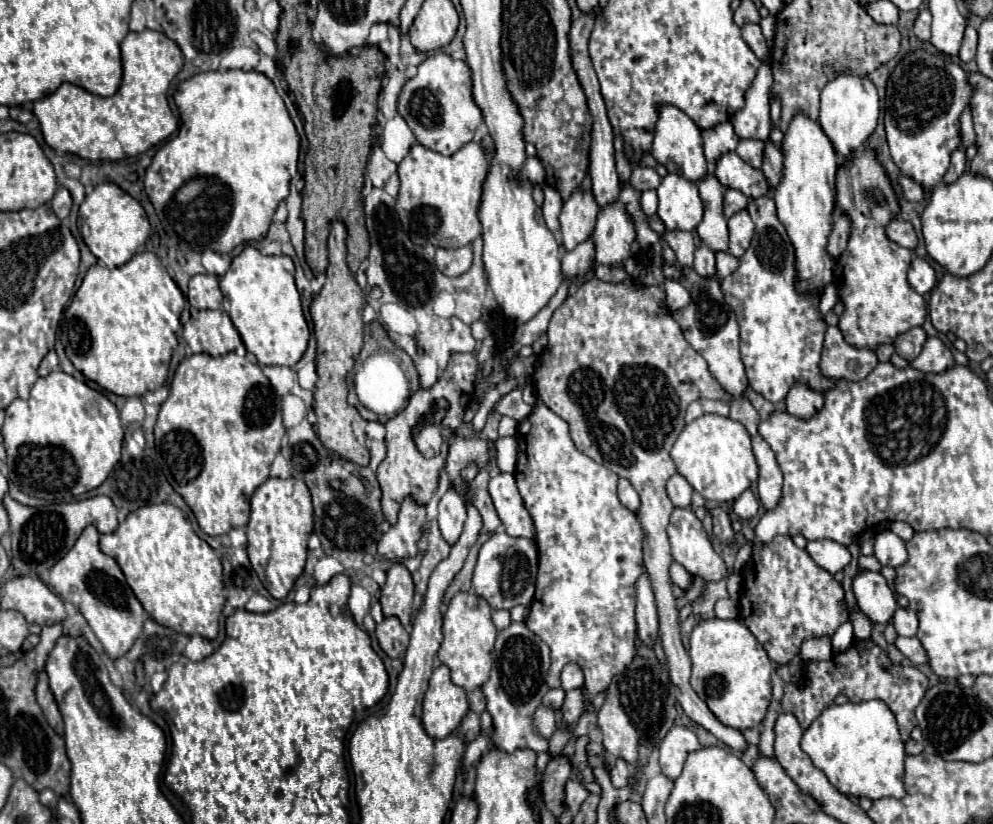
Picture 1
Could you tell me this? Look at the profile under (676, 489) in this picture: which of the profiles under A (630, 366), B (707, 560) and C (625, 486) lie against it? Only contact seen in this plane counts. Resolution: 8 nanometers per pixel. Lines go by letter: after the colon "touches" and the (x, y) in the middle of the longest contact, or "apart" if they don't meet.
A: touches (666, 490)
B: touches (683, 507)
C: apart

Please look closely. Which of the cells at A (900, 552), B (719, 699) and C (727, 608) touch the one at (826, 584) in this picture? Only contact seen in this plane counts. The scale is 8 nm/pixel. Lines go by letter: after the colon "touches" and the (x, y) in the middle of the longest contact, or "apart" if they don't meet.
A: apart
B: touches (757, 640)
C: touches (739, 609)

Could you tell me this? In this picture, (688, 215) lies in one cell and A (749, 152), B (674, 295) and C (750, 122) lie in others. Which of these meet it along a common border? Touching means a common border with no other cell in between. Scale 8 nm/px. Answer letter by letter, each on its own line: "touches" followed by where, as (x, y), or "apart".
A: apart
B: apart
C: apart

